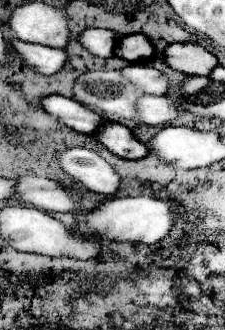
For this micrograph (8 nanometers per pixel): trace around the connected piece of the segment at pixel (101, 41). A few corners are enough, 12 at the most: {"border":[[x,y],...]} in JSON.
{"border":[[84,29],[78,41],[96,57],[114,57],[118,33]]}

